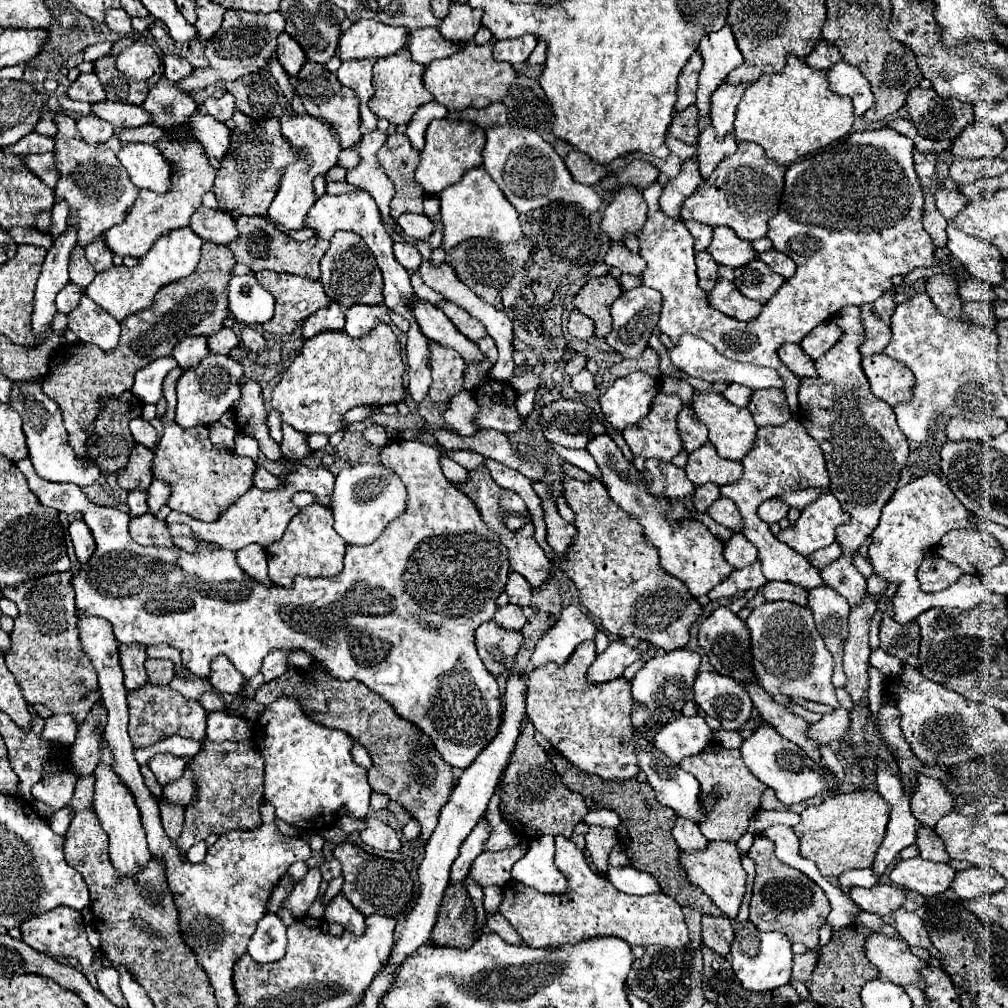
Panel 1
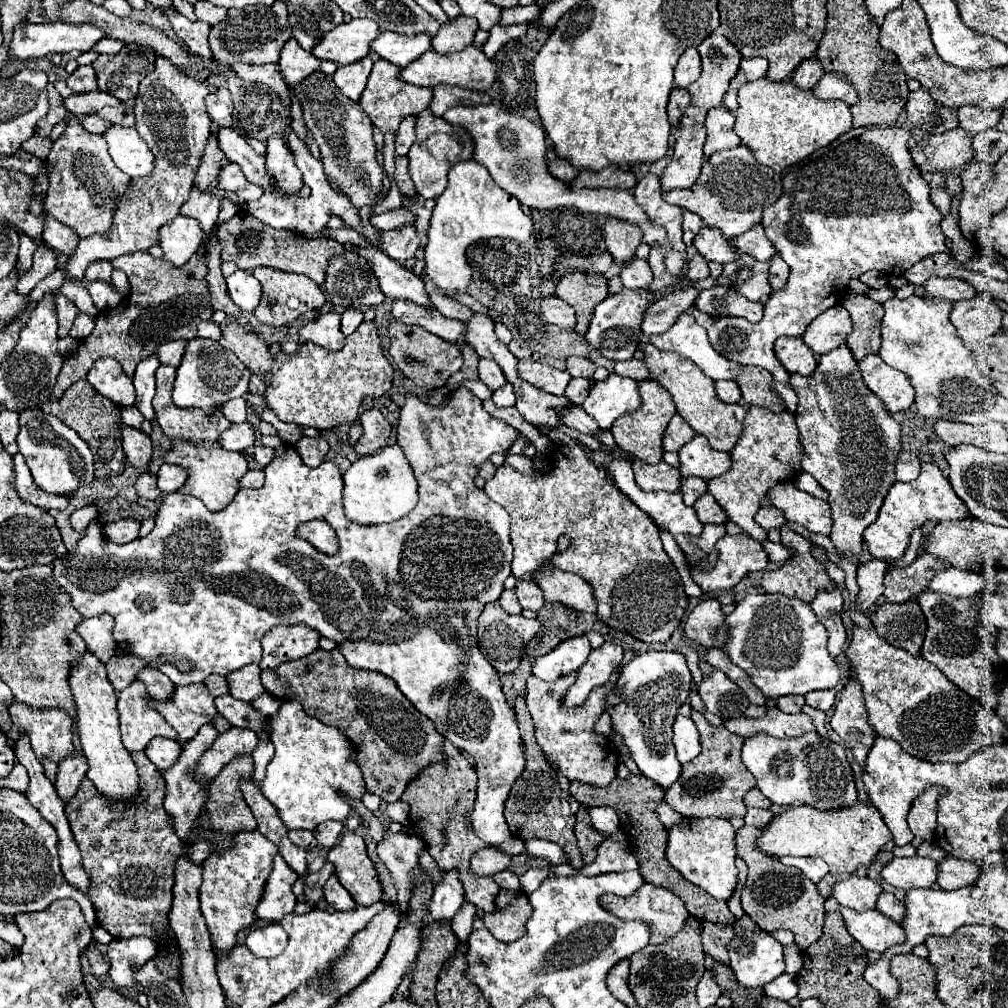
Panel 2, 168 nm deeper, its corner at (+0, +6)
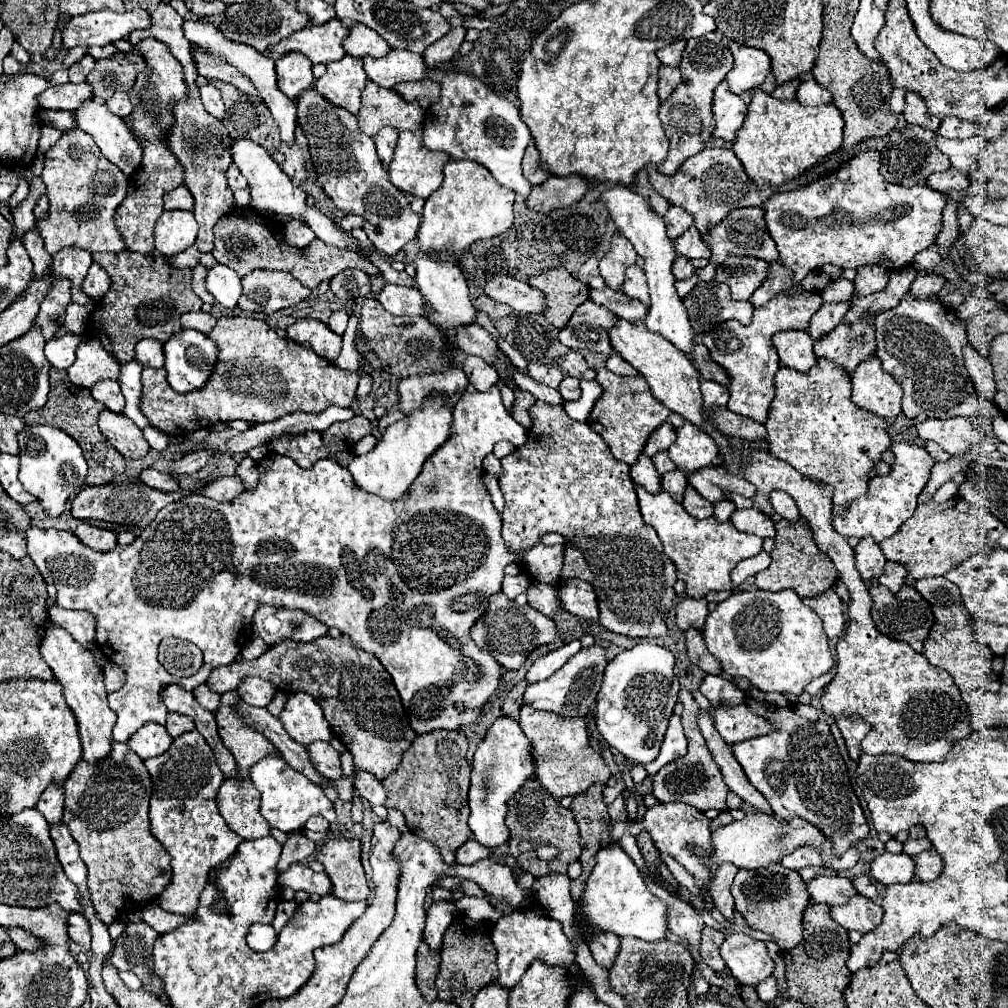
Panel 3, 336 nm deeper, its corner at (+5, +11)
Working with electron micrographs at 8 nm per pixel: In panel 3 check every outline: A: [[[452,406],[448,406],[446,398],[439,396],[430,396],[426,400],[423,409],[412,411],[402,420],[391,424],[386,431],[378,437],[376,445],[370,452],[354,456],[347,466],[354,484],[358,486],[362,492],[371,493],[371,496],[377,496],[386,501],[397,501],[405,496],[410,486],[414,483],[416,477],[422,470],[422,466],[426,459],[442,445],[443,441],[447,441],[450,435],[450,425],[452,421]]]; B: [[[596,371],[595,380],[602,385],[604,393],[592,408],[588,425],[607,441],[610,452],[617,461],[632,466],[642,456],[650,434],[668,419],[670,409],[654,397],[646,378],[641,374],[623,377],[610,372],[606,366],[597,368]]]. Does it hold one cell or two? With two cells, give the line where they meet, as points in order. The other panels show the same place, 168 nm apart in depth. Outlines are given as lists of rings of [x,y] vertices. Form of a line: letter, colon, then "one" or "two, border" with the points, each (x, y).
A: one
B: one

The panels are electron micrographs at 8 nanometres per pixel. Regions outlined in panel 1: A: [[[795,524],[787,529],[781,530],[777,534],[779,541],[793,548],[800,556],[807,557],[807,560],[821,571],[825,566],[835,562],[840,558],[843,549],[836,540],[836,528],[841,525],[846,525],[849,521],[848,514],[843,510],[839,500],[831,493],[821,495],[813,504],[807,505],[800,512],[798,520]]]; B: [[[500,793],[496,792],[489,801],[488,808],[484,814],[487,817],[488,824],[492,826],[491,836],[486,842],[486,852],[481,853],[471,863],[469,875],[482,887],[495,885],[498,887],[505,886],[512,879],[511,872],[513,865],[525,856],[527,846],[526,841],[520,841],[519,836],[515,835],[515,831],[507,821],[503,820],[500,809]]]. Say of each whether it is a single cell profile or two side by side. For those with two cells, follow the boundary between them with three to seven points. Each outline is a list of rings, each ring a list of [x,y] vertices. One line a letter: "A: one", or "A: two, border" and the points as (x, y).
A: two, border (835, 538), (829, 545), (819, 547), (807, 557)
B: two, border (520, 841), (503, 849), (486, 851)

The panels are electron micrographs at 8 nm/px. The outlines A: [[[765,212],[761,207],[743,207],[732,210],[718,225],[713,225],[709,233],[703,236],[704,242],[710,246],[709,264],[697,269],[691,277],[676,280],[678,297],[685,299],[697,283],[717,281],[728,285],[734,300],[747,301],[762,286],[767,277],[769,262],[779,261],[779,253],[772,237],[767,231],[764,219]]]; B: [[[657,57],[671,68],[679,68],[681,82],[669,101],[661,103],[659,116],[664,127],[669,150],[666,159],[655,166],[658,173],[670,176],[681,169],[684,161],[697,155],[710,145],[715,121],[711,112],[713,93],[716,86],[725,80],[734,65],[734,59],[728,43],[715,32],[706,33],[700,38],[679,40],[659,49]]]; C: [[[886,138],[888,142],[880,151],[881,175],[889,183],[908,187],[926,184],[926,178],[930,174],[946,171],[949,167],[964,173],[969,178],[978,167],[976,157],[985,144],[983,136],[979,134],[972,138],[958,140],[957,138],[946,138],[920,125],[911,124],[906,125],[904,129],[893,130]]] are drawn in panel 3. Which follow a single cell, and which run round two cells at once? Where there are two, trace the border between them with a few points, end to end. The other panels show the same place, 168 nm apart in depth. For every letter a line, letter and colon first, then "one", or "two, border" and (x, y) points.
A: two, border (768, 262), (753, 256), (729, 255), (715, 268), (714, 279)
B: two, border (687, 40), (683, 48), (679, 67)
C: two, border (940, 135), (937, 146), (948, 157), (950, 166)

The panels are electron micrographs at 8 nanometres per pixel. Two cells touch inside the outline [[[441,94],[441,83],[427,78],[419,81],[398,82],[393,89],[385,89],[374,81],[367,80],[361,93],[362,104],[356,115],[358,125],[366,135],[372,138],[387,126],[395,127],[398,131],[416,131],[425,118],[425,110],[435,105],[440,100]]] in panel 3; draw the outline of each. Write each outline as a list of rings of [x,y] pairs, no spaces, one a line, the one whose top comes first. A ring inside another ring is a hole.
[[[427,78],[419,81],[398,82],[393,89],[398,91],[399,96],[403,99],[418,101],[423,110],[435,105],[442,94],[441,83]]]
[[[367,80],[361,95],[362,104],[356,118],[360,129],[369,137],[375,137],[382,128],[387,126],[395,127],[398,131],[416,131],[425,118],[425,110],[419,105],[418,101],[403,99],[399,96],[398,91],[380,87],[372,80]]]

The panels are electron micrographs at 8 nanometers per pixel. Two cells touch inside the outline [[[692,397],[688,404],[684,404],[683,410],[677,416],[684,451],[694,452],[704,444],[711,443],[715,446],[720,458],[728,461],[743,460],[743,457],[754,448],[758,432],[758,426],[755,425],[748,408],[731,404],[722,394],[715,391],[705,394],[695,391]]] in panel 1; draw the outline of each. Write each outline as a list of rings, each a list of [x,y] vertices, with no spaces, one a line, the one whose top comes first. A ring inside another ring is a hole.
[[[695,391],[692,397],[688,403],[690,410],[697,420],[706,424],[709,441],[715,446],[717,455],[728,461],[743,460],[743,457],[754,448],[758,432],[758,426],[755,425],[748,408],[731,404],[722,394],[715,393],[715,391],[705,394]]]
[[[684,404],[683,410],[679,412],[677,425],[680,440],[682,440],[684,451],[687,453],[694,452],[704,444],[710,443],[706,424],[695,418],[695,414],[690,410],[688,404]]]

